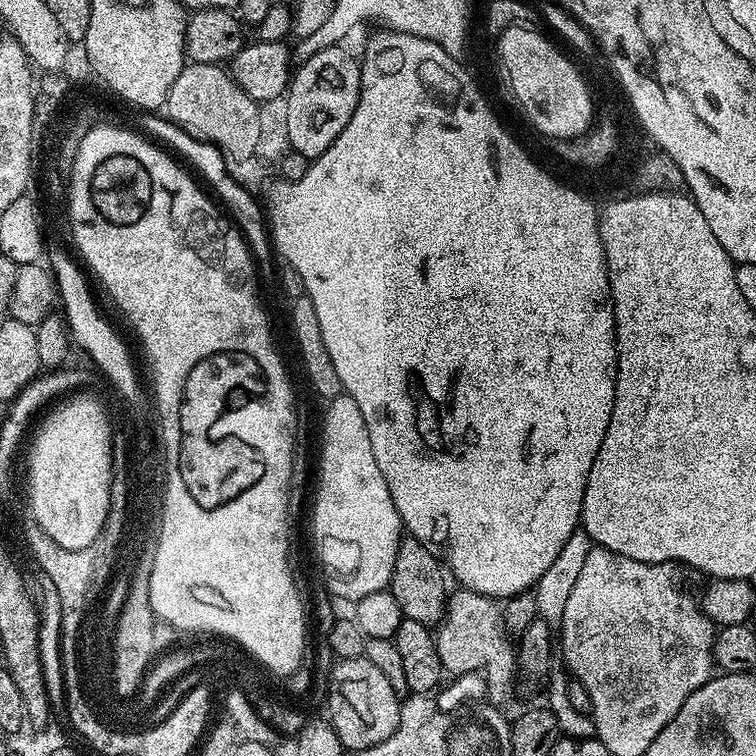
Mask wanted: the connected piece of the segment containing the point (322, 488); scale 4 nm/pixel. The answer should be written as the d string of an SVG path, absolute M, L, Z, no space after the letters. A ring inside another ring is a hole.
M341 394L330 402L328 428L320 432L318 447L322 450L318 461L322 476L314 489L316 501L312 504L312 536L316 539L316 552L320 555L328 588L333 592L331 595L355 602L366 598L366 594L385 591L391 585L402 539L400 515L394 506L394 498L390 498L390 490L386 490L386 478L382 478L382 470L378 470L378 462L374 462L370 430L366 430L366 418L362 418L362 410L358 410L358 402L354 402L354 398Z

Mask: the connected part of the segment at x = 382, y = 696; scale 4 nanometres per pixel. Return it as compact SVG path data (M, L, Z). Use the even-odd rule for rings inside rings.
M359 656L353 660L340 660L333 665L327 687L326 716L349 753L359 754L370 746L378 746L378 742L386 742L400 721L401 703L394 686L390 686L386 674L382 674L374 662Z

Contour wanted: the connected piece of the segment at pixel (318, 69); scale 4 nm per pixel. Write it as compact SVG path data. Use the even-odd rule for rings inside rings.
M333 46L323 48L318 54L314 54L293 71L291 81L286 93L288 105L284 108L284 128L288 131L288 140L291 151L304 154L309 158L321 156L329 146L346 130L346 122L354 114L354 110L360 101L360 64L348 52L343 52L343 47Z

